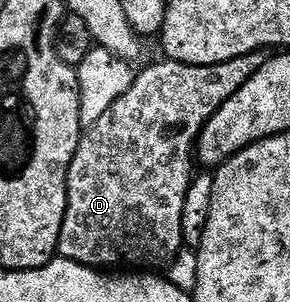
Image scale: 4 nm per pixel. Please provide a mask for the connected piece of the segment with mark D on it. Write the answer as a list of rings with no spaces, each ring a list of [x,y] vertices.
[[[254,51],[245,57],[237,57],[233,61],[217,65],[185,65],[162,61],[163,63],[155,63],[152,67],[145,68],[143,72],[140,70],[128,91],[117,97],[117,101],[113,101],[113,105],[109,105],[109,109],[105,109],[105,113],[101,113],[101,117],[97,117],[97,121],[90,124],[79,138],[77,153],[69,165],[67,174],[67,208],[58,239],[58,254],[64,259],[73,260],[74,263],[96,269],[106,268],[105,265],[155,265],[163,261],[170,262],[183,247],[181,215],[184,212],[186,191],[193,178],[191,159],[193,163],[193,152],[196,150],[203,126],[207,124],[209,117],[213,117],[213,113],[217,113],[217,109],[221,109],[221,105],[225,105],[225,101],[229,101],[229,97],[233,97],[233,93],[237,93],[237,89],[241,89],[241,85],[245,85],[245,81],[249,81],[249,77],[253,77],[253,73],[257,73],[266,65],[267,60],[268,56],[264,52]]]

